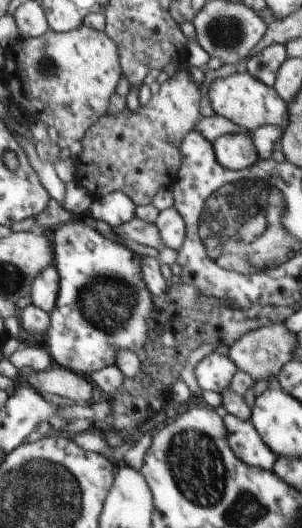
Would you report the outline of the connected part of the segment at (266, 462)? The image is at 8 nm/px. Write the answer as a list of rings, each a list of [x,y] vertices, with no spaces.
[[[229,413],[222,418],[233,453],[247,465],[271,471],[278,457],[263,443],[255,426],[250,421],[243,421]]]

